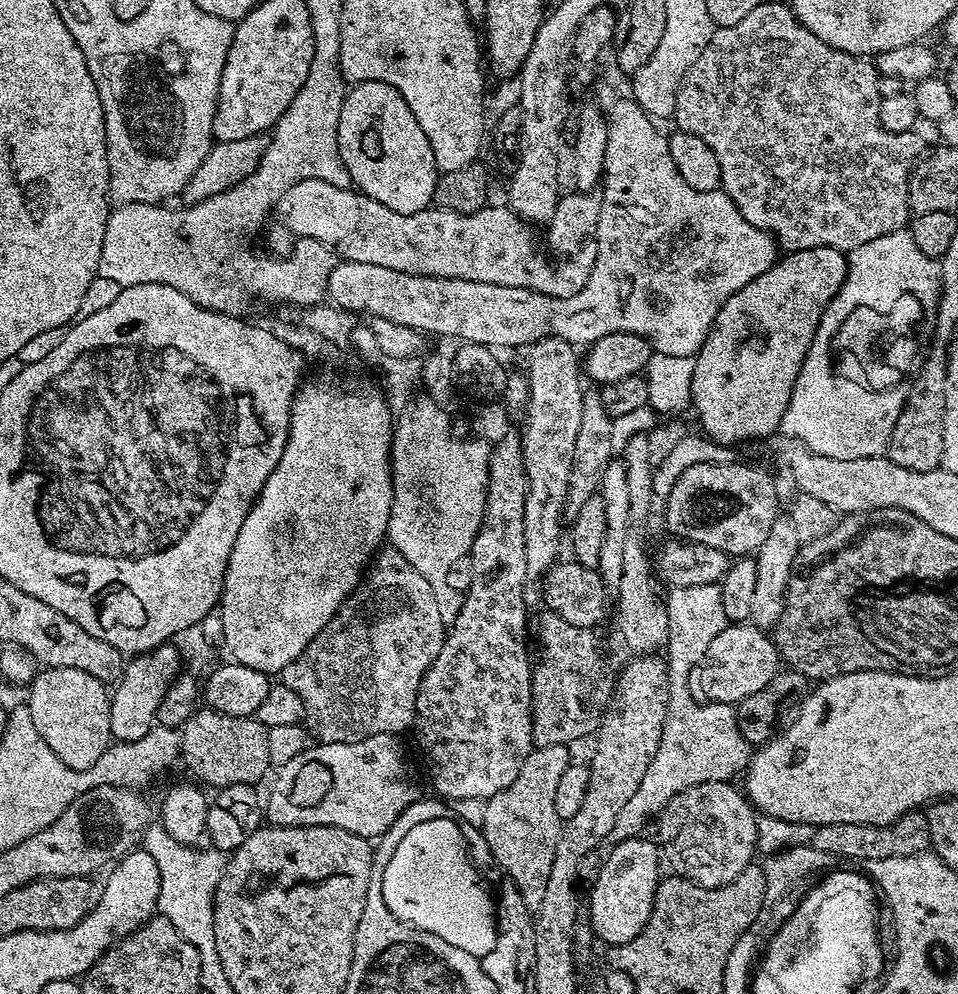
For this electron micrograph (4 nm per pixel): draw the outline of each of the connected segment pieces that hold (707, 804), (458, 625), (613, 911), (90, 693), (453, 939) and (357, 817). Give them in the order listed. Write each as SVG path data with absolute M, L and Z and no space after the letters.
M711 780L701 784L689 783L681 787L664 805L659 817L660 844L664 847L663 859L677 876L685 876L704 888L721 888L747 868L753 867L755 856L758 856L758 812L751 800L743 791L735 788L735 783L726 780Z
M472 594L463 597L464 605L456 616L456 621L451 621L447 629L442 650L438 650L438 658L426 670L422 678L422 686L416 699L416 722L414 732L416 740L420 743L420 752L424 755L424 764L428 767L428 776L436 787L435 795L448 802L455 802L462 798L478 798L485 802L491 796L506 790L514 778L518 778L518 770L522 770L522 762L533 750L532 742L532 669L533 661L528 661L528 612L524 608L476 608L476 600Z
M608 852L598 878L591 881L592 902L586 910L592 914L590 923L593 933L600 936L608 946L625 944L632 940L646 926L652 913L656 888L662 879L661 861L656 860L620 860L616 852Z
M45 667L37 671L26 692L34 727L46 738L46 746L50 746L66 766L74 770L92 768L113 743L110 730L112 697L105 681L94 678L86 670Z
M430 822L414 828L410 836L400 844L390 868L386 874L386 890L383 898L390 910L400 921L406 921L416 928L424 929L430 933L437 933L444 941L452 946L458 946L466 953L472 953L483 959L490 954L497 945L496 910L494 896L476 876L470 862L468 850L460 850L456 844L456 830L448 822Z
M383 732L382 734L371 735L370 738L355 740L353 743L319 743L311 745L302 754L298 754L290 762L286 762L277 769L278 774L272 786L270 796L266 798L267 821L271 825L330 825L338 829L350 830L351 833L358 834L367 840L377 839L397 820L398 816L402 814L402 810L406 809L407 806L410 806L418 798L418 792L412 787L407 774L406 760L404 758L402 744L399 740L401 739L395 733Z

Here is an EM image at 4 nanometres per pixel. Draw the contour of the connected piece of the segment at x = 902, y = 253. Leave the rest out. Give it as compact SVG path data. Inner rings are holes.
M911 231L882 234L870 242L862 242L862 246L851 252L856 255L854 278L857 282L862 282L859 285L860 292L858 288L858 295L855 297L859 304L876 306L876 302L886 304L886 300L894 302L906 296L924 296L927 308L935 309L940 291L940 265L933 257L916 247Z

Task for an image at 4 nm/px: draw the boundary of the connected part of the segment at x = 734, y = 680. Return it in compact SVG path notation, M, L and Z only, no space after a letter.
M732 622L710 642L704 661L692 672L690 687L701 701L737 705L750 694L762 690L781 671L782 657L775 639L751 622Z

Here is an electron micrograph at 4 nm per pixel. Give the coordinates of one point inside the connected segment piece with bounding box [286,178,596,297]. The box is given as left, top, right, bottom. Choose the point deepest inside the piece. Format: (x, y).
(494, 245)

